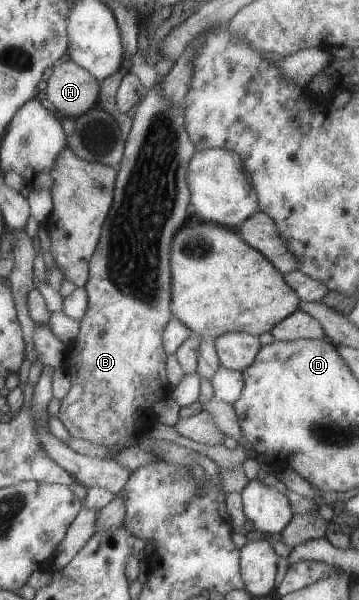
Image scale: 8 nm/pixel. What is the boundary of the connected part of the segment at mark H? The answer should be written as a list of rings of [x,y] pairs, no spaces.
[[[72,61],[57,62],[45,82],[47,100],[60,117],[75,118],[98,104],[99,83]]]

